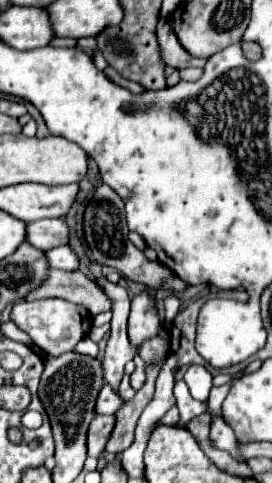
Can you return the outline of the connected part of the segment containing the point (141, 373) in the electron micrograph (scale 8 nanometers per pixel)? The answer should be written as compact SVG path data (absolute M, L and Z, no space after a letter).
M137 355L135 359L135 365L137 365L137 369L133 371L133 375L131 375L131 385L135 387L135 389L139 389L141 385L143 385L143 381L145 381L145 363L143 363L143 359Z

